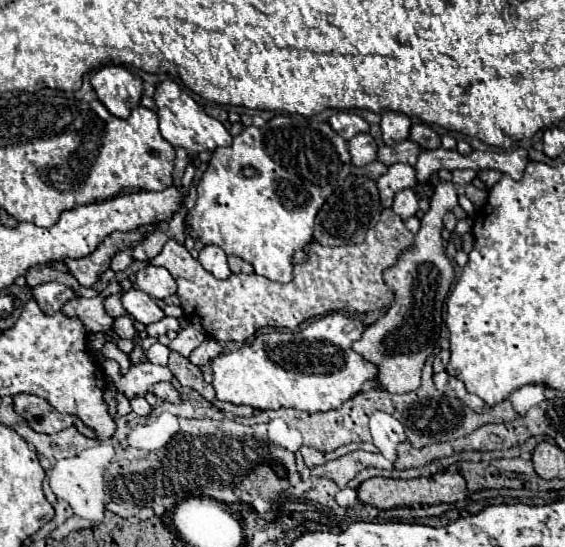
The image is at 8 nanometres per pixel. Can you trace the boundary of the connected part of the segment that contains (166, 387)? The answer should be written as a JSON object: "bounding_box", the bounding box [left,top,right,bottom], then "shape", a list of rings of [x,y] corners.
{"bounding_box":[152,381,180,403],"shape":[[[160,381],[160,383],[156,383],[156,385],[152,387],[152,391],[154,391],[154,395],[158,395],[158,397],[164,399],[164,401],[170,401],[170,403],[178,403],[178,401],[180,401],[180,395],[178,395],[176,387],[174,387],[170,381]]]}

